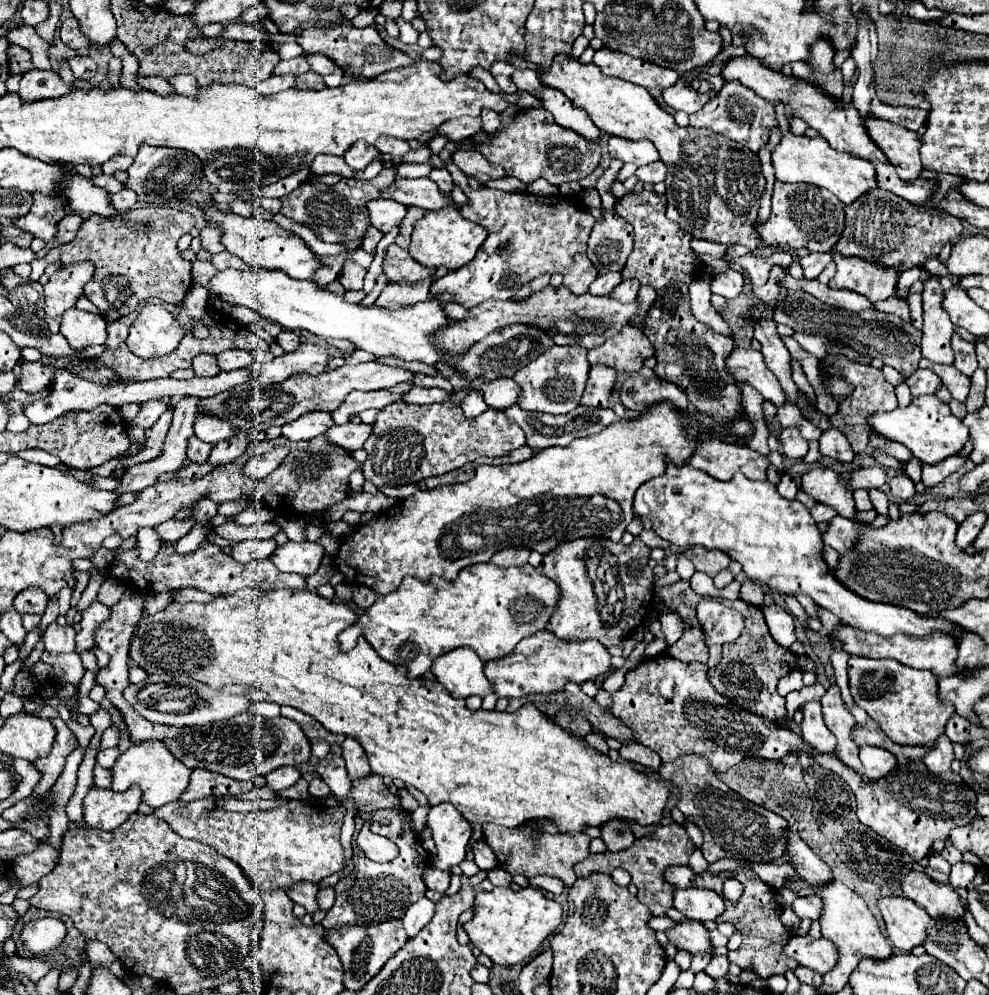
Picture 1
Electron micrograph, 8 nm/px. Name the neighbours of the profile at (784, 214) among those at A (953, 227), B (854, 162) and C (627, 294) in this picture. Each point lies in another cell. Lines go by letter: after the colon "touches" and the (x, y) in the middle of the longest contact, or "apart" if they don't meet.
A: touches (842, 230)
B: touches (815, 186)
C: apart

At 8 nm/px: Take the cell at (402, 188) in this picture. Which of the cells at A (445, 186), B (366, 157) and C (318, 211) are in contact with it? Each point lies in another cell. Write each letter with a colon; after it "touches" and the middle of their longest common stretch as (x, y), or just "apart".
A: touches (439, 187)
B: apart
C: touches (386, 188)

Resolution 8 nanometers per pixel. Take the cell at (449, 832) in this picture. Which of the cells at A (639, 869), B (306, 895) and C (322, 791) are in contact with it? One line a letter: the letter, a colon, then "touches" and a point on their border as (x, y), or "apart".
A: apart
B: apart
C: apart

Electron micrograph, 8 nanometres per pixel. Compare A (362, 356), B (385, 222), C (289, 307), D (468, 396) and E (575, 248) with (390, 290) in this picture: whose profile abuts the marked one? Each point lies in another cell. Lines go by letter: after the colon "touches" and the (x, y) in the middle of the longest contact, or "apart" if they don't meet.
A: apart
B: apart
C: touches (401, 305)
D: apart
E: touches (429, 289)

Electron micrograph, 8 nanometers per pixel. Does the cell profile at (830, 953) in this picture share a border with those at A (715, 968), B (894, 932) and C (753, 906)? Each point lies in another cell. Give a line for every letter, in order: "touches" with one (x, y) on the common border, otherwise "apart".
A: apart
B: apart
C: touches (787, 954)

